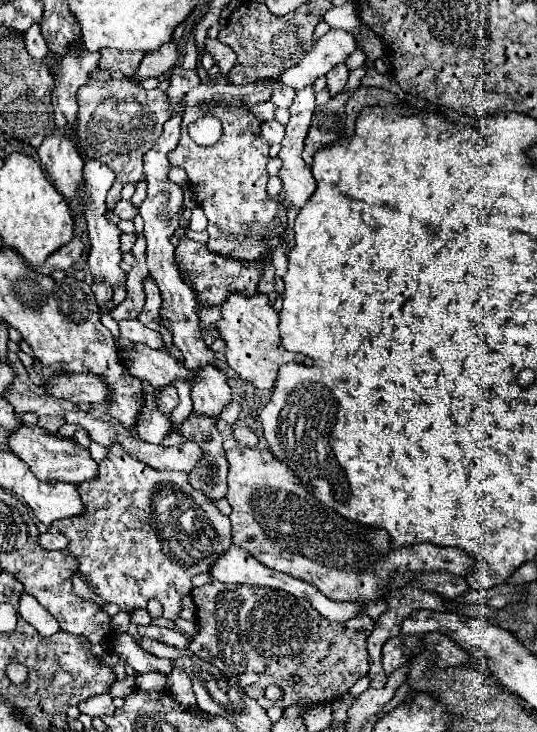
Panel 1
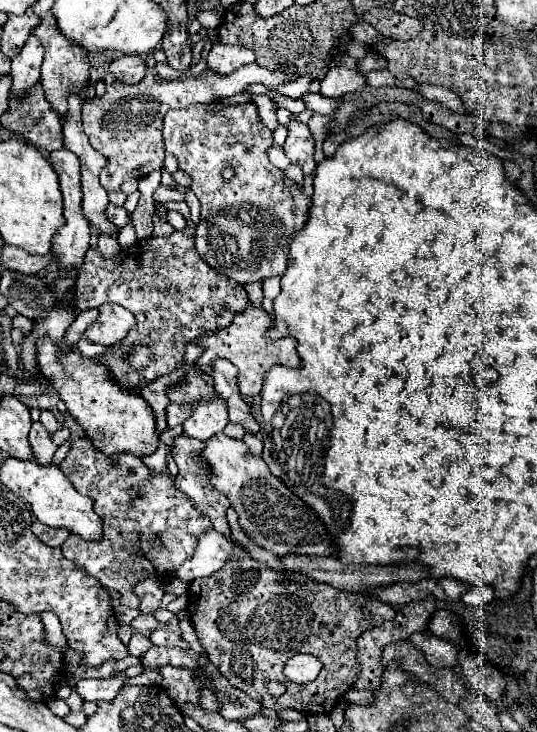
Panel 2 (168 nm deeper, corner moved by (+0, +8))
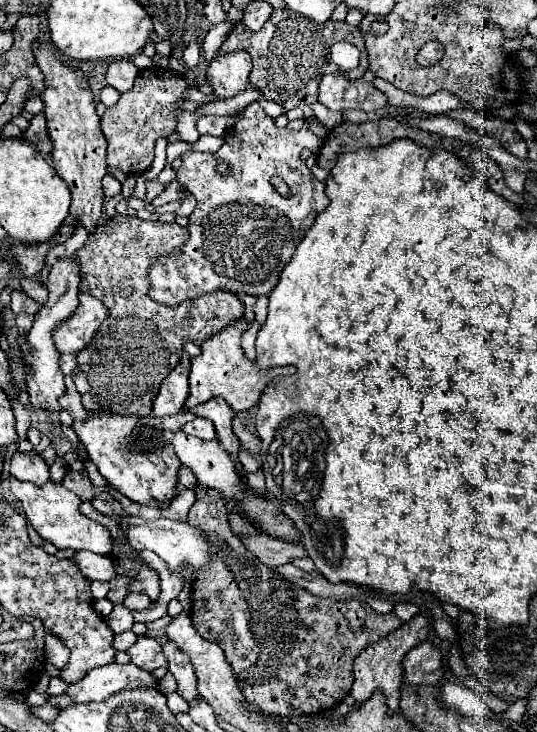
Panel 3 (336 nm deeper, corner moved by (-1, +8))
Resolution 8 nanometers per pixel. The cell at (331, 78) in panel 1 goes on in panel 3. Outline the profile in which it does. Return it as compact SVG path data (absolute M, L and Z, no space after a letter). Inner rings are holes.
M328 74L320 80L318 102L328 110L362 110L372 112L386 106L386 96L370 82L358 78L348 80L342 74Z

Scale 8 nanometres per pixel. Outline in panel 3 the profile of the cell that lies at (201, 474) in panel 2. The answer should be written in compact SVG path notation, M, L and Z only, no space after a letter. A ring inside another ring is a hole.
M204 488L204 490L198 490L196 492L196 504L190 508L190 514L188 514L188 524L192 524L194 528L198 528L200 532L204 532L208 536L208 546L210 546L210 562L206 568L200 568L196 572L196 580L194 580L194 598L204 598L206 600L206 606L194 602L194 612L192 612L192 620L194 620L194 628L198 630L198 634L206 640L214 640L226 654L226 658L230 660L230 666L234 668L236 676L238 676L238 684L242 684L242 690L244 690L244 696L256 704L258 708L270 712L270 714L284 714L284 716L294 716L294 714L320 714L324 710L330 710L334 706L338 706L344 696L350 692L352 688L352 662L354 658L370 644L382 640L384 636L388 636L390 632L398 630L404 622L396 616L396 614L378 614L374 612L366 602L336 602L332 598L324 598L324 596L314 596L302 588L294 588L294 584L286 584L286 580L282 580L280 576L274 576L274 572L270 572L268 566L264 566L258 558L250 556L246 552L246 548L242 548L242 542L232 534L230 526L228 526L228 512L226 512L226 506L222 504L222 500L218 500L218 492L216 490L210 490L210 488Z

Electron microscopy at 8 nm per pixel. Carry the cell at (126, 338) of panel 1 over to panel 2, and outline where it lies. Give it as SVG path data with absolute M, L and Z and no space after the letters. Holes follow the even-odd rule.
M105 304L99 308L99 320L89 326L85 338L95 344L113 346L127 338L127 334L137 326L135 316L117 304Z

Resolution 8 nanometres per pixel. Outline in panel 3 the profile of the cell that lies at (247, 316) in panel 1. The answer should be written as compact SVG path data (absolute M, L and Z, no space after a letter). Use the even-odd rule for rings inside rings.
M236 320L234 324L230 324L230 328L224 328L222 332L214 334L212 338L202 342L202 354L192 358L192 366L190 366L190 394L184 402L182 412L194 408L196 404L208 402L210 398L224 398L226 404L234 410L234 412L244 412L250 410L260 394L264 392L264 388L276 378L276 376L290 376L296 372L294 366L278 366L278 368L268 368L268 370L260 370L254 362L246 360L242 348L240 348L240 336L242 330L248 326L248 322L244 320Z

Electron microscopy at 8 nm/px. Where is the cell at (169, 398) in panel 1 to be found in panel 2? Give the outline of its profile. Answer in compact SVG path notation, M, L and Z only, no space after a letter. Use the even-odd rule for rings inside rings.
M171 402L167 406L167 426L173 428L177 424L183 424L185 418L189 416L189 412L191 412L191 406L189 404L173 404Z

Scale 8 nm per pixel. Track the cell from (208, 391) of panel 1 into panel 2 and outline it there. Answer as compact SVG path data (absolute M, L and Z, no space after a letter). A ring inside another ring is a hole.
M213 396L209 400L199 400L193 404L193 412L183 422L185 434L197 440L209 440L217 432L221 432L229 422L227 406L221 396Z

